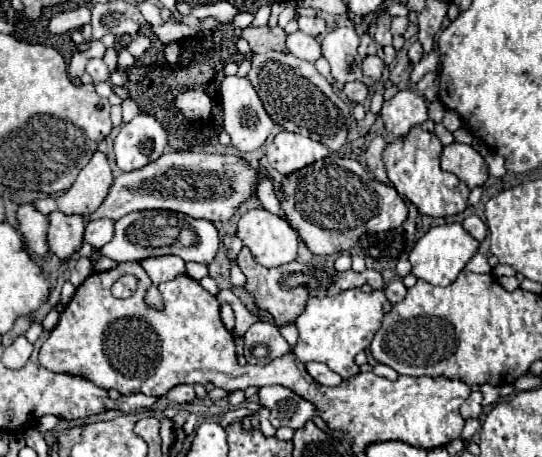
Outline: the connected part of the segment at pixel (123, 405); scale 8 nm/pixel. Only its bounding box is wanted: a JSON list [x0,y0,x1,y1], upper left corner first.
[119,394,157,414]

